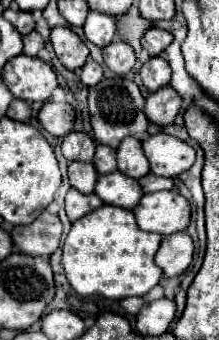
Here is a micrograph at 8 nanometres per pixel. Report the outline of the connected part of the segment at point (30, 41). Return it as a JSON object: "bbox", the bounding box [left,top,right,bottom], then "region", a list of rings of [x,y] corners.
{"bbox":[23,31,43,55],"region":[[[31,31],[29,35],[25,35],[23,37],[23,53],[25,55],[37,55],[41,49],[43,49],[43,39],[41,39],[41,35],[37,33],[37,31]]]}

